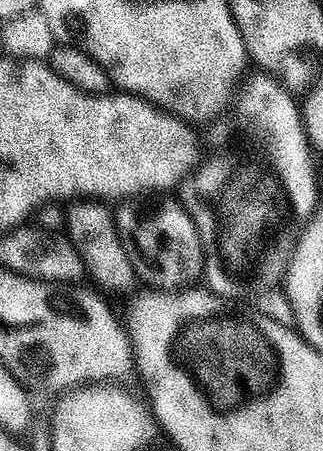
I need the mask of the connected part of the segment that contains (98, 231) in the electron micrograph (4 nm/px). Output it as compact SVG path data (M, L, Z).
M80 199L66 213L66 237L80 253L85 270L108 289L128 289L136 281L136 269L128 257L116 225L116 213L99 199Z

